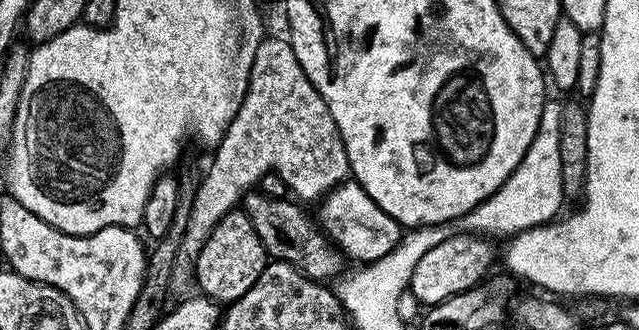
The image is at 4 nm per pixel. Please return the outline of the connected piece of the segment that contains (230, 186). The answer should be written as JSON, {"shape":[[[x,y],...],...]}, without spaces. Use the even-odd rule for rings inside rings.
{"shape":[[[263,38],[262,43],[256,49],[254,64],[250,70],[250,80],[244,101],[236,113],[236,117],[228,125],[228,129],[222,135],[221,141],[216,145],[218,151],[206,176],[201,176],[201,183],[195,200],[192,204],[191,219],[180,242],[179,252],[176,253],[173,282],[182,283],[191,278],[194,262],[198,259],[200,249],[204,241],[216,229],[220,217],[235,210],[245,200],[248,193],[253,192],[261,184],[268,172],[276,173],[286,182],[287,192],[291,196],[302,199],[321,200],[327,191],[338,187],[351,178],[350,162],[344,141],[336,129],[336,121],[332,121],[332,113],[320,97],[320,93],[308,81],[300,61],[296,61],[296,53],[292,49],[289,38],[270,39]]]}

